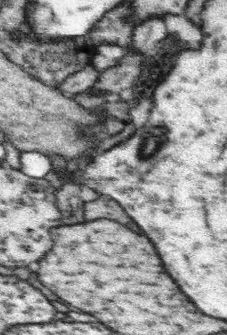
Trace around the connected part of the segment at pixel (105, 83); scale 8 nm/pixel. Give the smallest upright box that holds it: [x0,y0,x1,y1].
[88,49,142,97]

